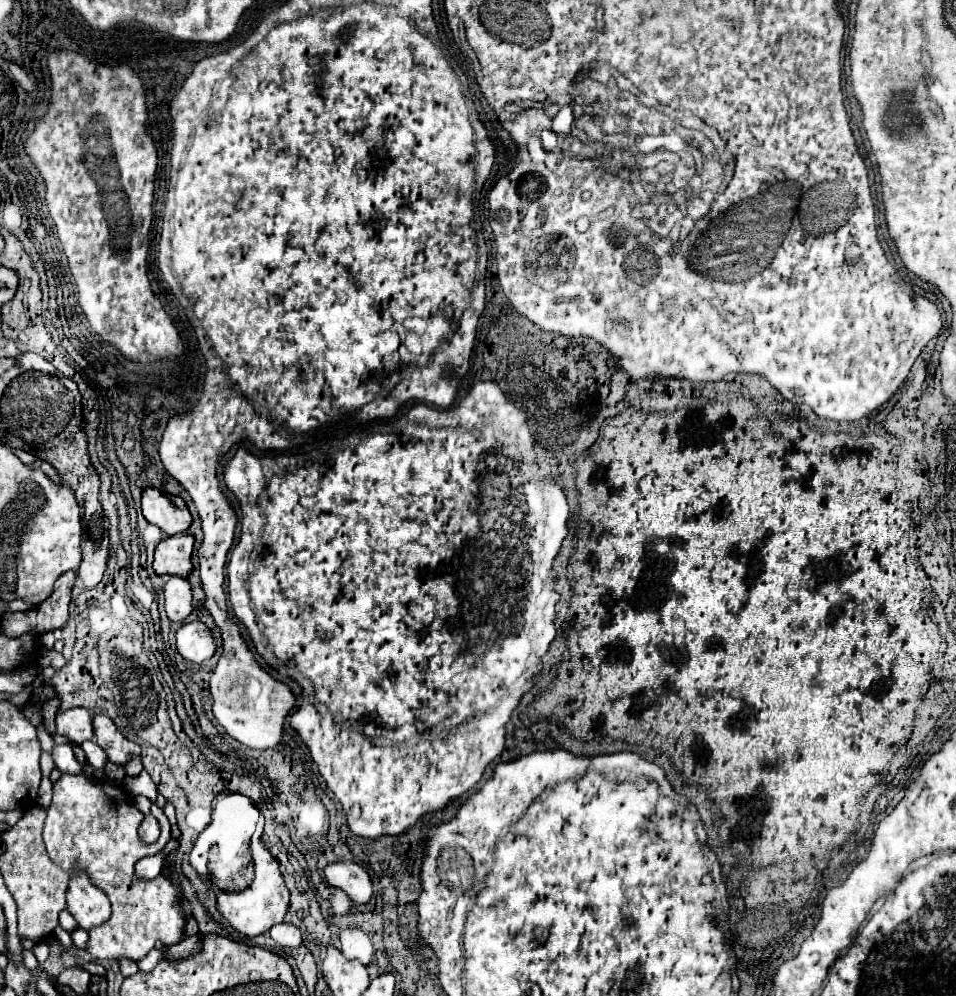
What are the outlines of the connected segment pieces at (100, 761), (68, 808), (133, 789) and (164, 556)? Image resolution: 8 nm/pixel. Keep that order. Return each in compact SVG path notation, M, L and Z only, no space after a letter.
M93 740L83 742L81 748L83 748L83 752L85 752L87 764L91 764L91 766L95 766L95 768L103 768L103 766L105 766L105 762L107 762L107 754L105 754Z
M63 772L61 778L53 784L53 802L47 810L47 820L45 820L45 830L43 830L43 842L47 846L49 858L67 872L71 872L73 866L85 868L87 874L91 876L93 884L97 888L101 888L111 900L109 922L103 922L101 926L95 926L93 930L89 930L89 940L85 946L85 950L99 960L103 960L103 958L129 958L129 960L139 962L141 958L147 956L149 950L155 948L157 942L177 944L183 938L185 918L183 918L181 910L185 906L185 900L183 900L183 904L179 904L179 900L175 896L175 892L181 892L181 886L175 880L173 866L171 866L175 860L175 854L169 854L165 858L165 866L169 866L169 870L171 870L169 876L159 874L155 880L141 880L135 876L135 862L141 860L143 856L161 852L165 848L165 840L171 840L171 824L169 824L165 812L157 804L153 804L151 814L157 818L157 822L161 826L161 836L153 844L143 844L139 840L139 834L137 834L139 824L143 822L143 814L129 802L129 798L121 786L117 786L109 780L107 782L91 782L81 772L79 774Z
M143 770L137 777L126 775L123 779L123 784L124 788L131 794L132 797L144 795L149 798L152 803L156 802L158 790L145 770Z
M189 534L169 536L167 540L161 540L155 548L155 562L153 562L155 572L159 576L173 574L173 576L187 578L191 572L193 542L195 538Z

